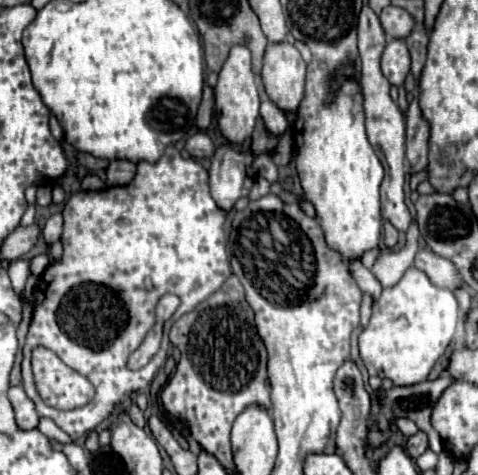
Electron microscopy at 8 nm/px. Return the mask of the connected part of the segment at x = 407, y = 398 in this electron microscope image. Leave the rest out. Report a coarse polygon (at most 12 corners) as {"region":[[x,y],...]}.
{"region":[[436,380],[384,390],[372,402],[368,446],[388,440],[388,424],[410,418],[428,434],[430,450],[442,450],[430,412],[454,380]]}

